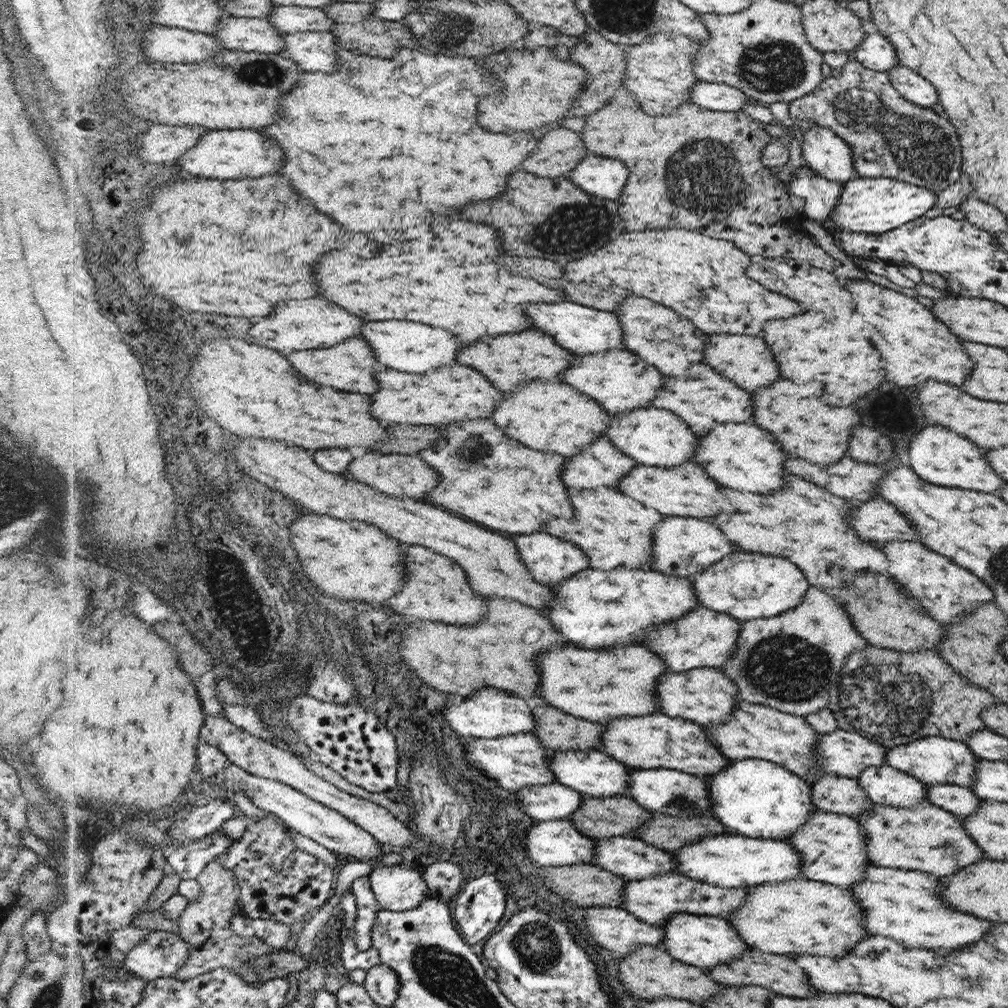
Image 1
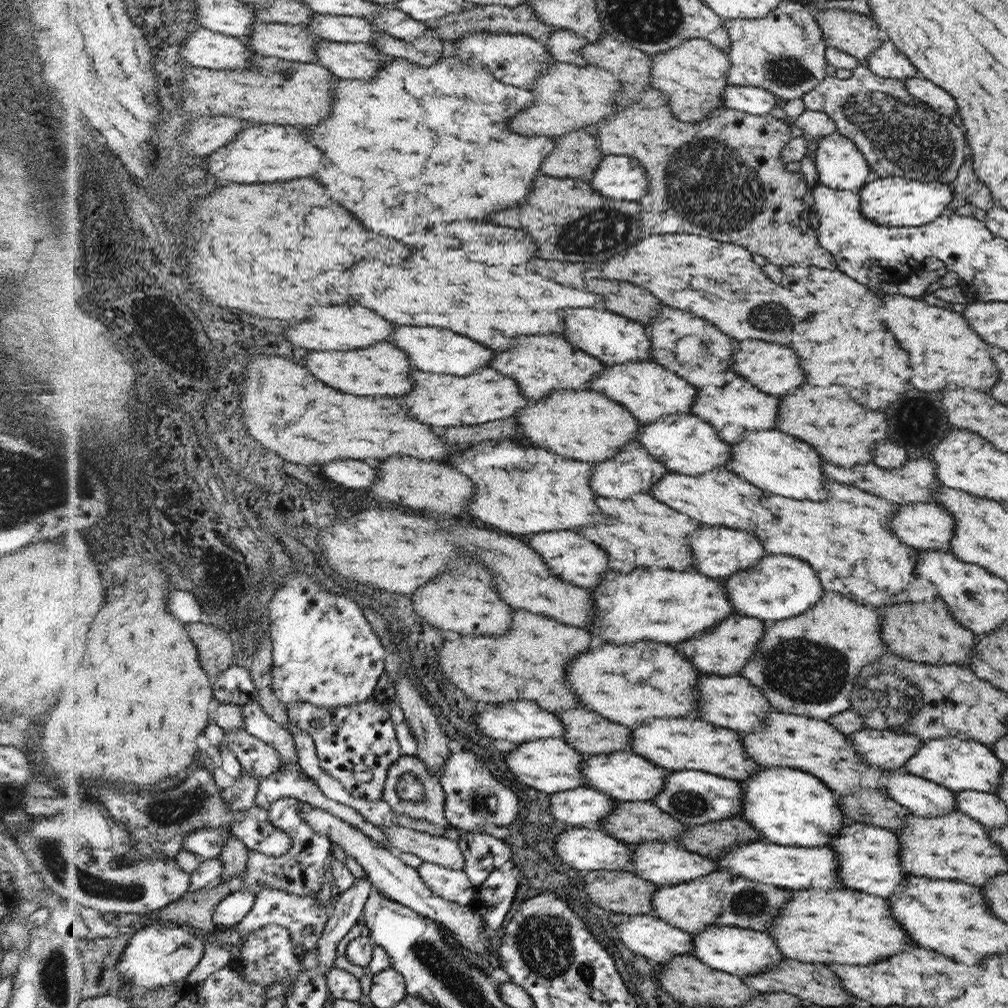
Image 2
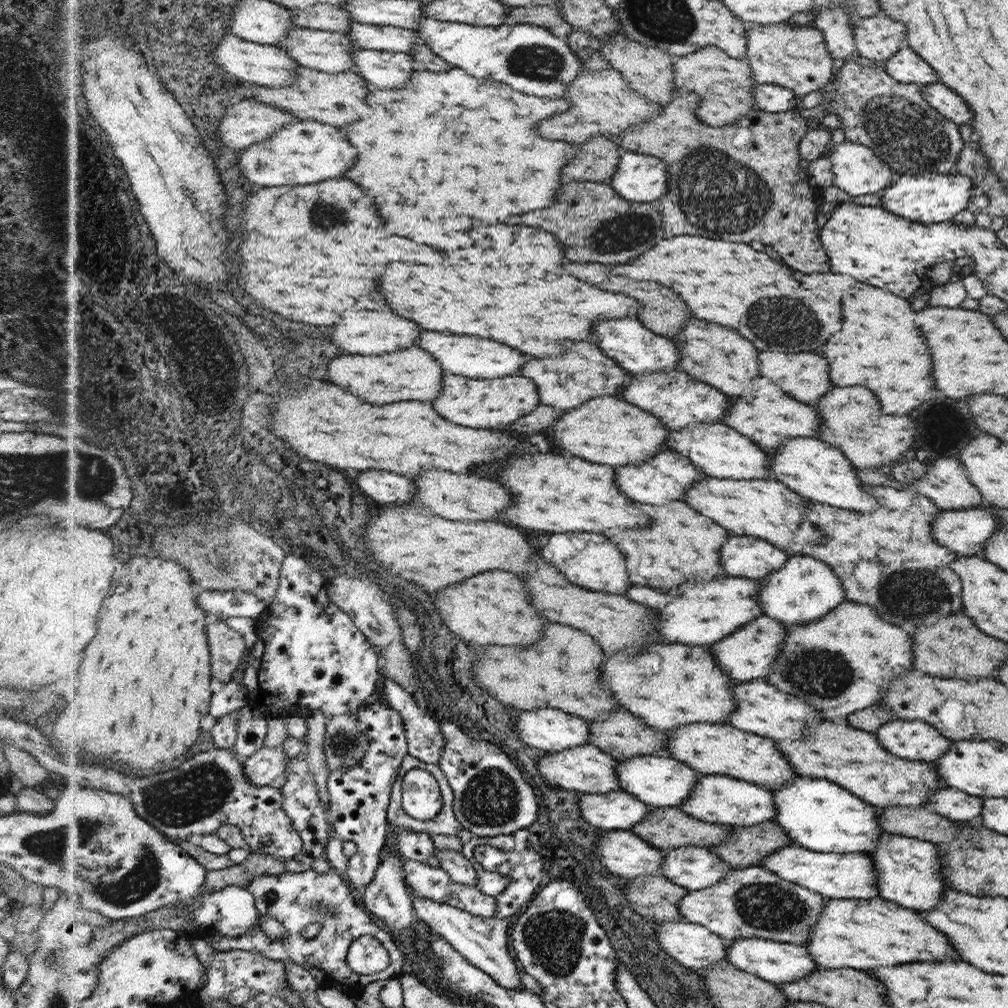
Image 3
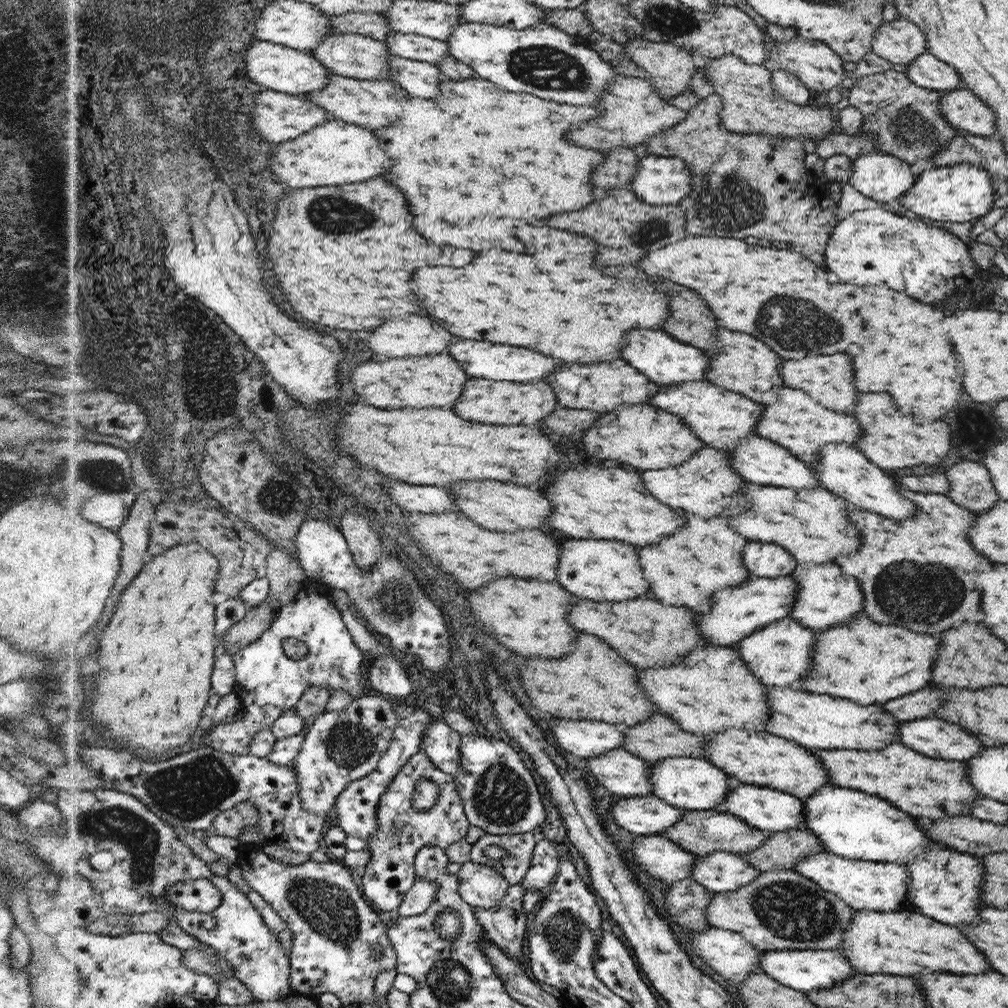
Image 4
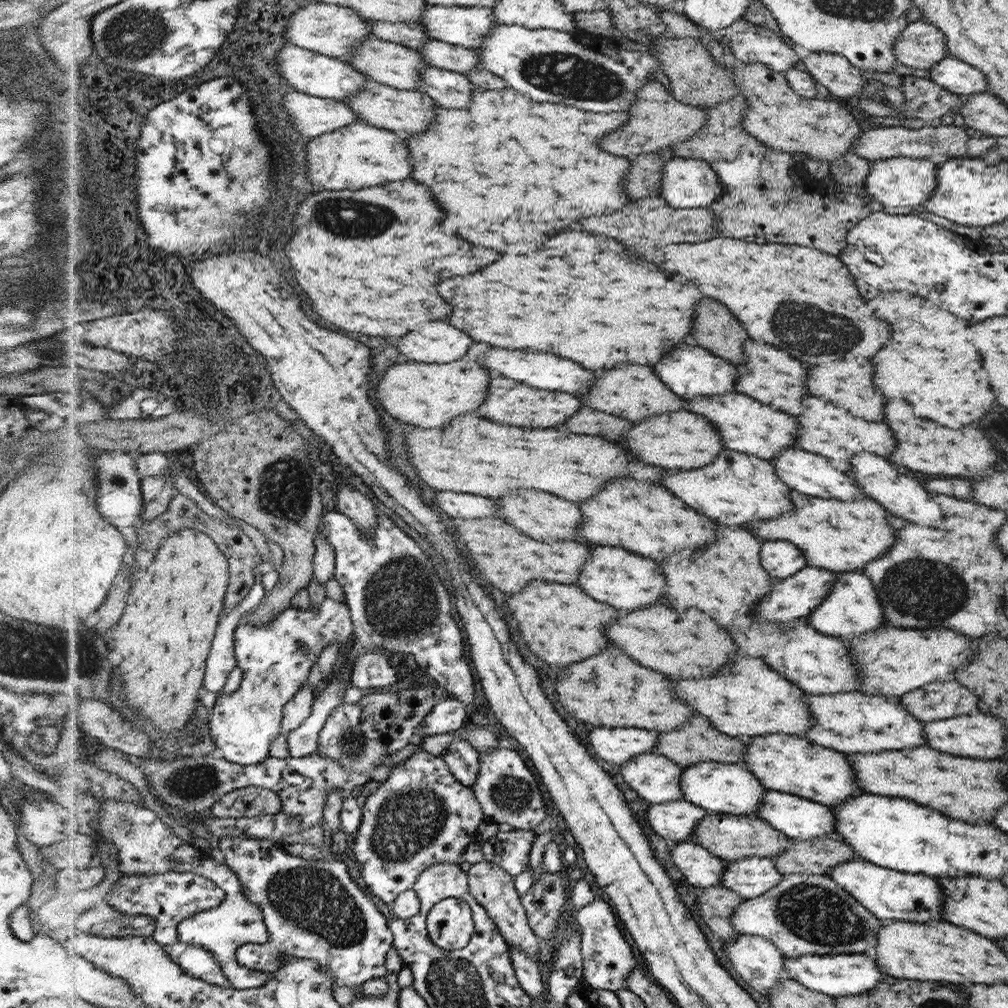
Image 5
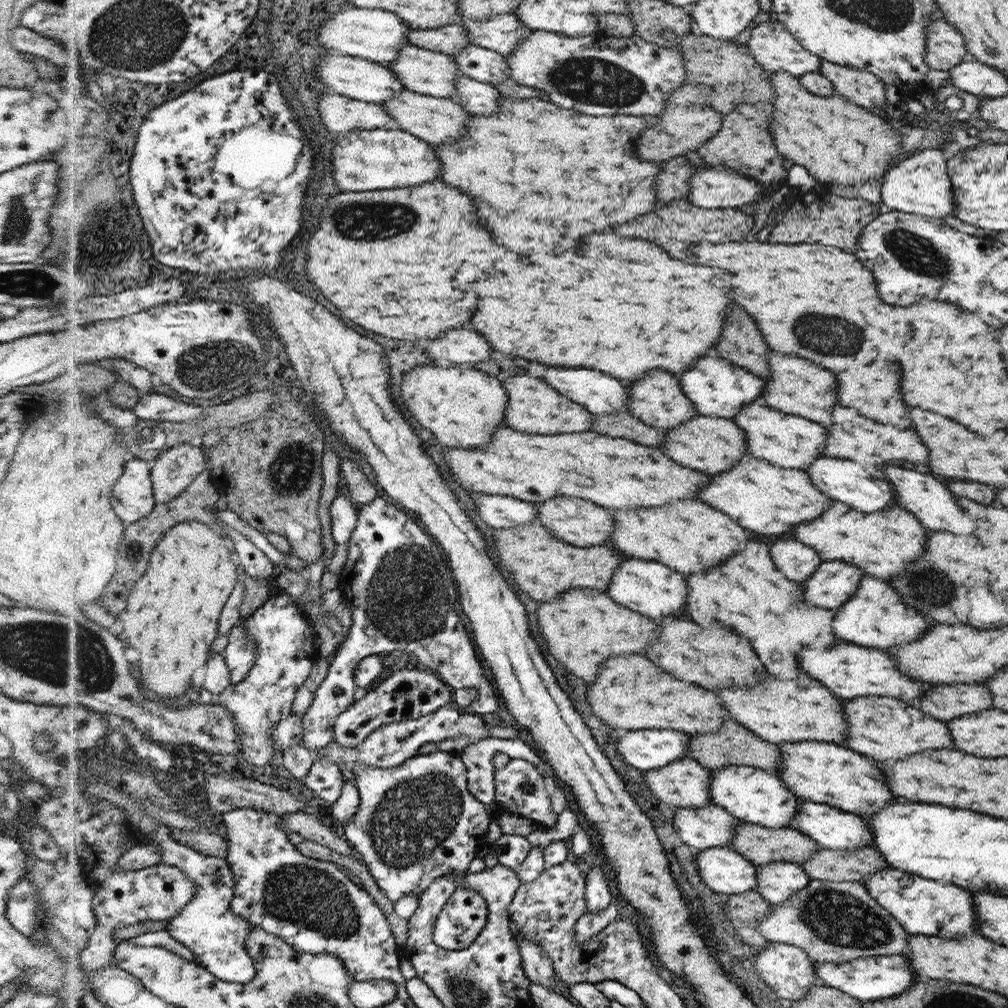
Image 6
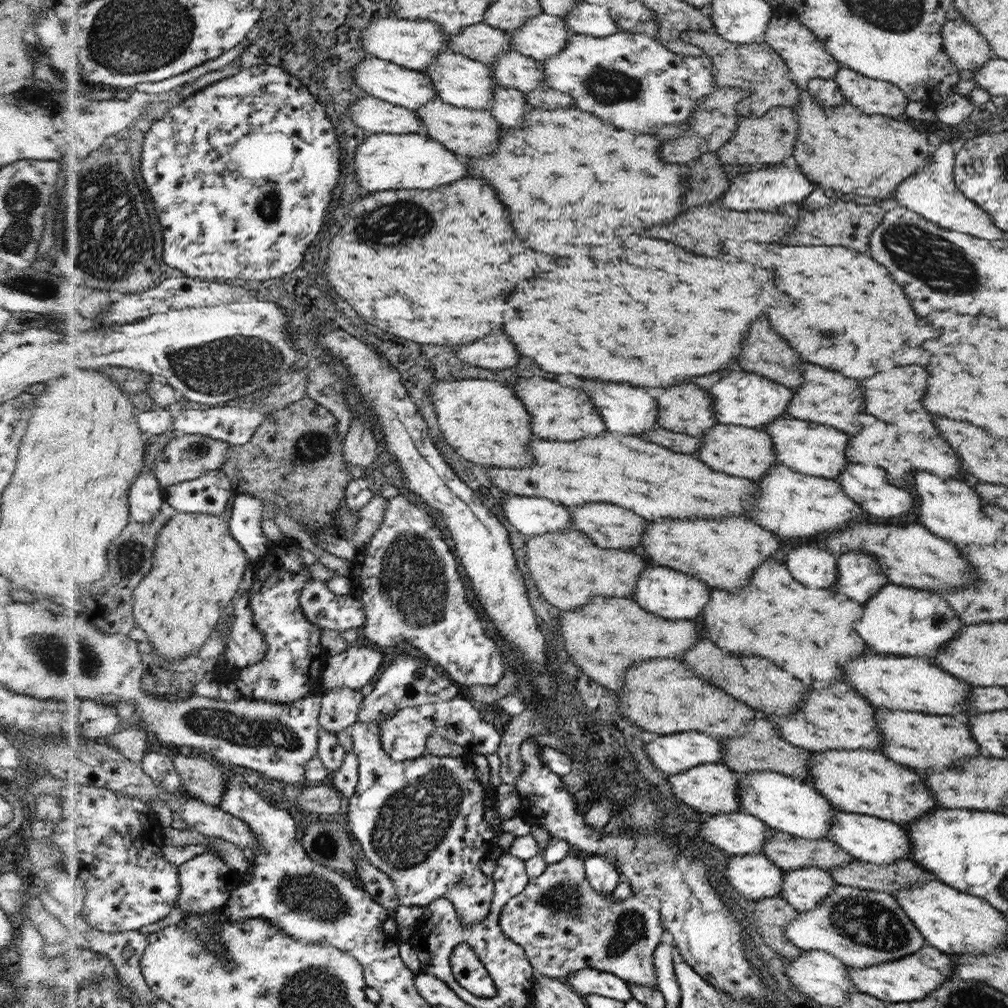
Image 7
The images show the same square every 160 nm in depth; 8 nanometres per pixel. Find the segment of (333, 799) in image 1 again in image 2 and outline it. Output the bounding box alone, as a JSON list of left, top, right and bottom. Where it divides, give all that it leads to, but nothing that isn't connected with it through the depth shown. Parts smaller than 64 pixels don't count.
[226,728,465,870]

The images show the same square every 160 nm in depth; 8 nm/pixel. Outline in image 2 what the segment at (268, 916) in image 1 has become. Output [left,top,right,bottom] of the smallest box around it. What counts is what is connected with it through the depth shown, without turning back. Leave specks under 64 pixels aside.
[244,797,333,896]

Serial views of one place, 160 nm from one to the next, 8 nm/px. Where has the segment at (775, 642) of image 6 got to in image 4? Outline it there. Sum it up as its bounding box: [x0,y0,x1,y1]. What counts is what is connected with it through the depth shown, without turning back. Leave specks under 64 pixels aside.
[640,514,752,614]

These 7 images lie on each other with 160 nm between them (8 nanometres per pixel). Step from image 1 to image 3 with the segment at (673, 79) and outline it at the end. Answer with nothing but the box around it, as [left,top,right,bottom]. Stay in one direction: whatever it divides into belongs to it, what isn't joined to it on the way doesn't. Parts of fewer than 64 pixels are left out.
[674,46,757,127]

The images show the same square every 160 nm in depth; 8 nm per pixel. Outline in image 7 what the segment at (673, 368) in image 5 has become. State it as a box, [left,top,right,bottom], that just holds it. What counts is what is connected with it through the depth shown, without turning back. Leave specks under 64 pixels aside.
[706,372,793,429]

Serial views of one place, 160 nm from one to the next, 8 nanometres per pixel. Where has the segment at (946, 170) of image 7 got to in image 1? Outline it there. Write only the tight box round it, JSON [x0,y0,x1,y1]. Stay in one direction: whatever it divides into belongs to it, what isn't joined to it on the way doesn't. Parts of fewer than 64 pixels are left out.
[799,125,857,184]

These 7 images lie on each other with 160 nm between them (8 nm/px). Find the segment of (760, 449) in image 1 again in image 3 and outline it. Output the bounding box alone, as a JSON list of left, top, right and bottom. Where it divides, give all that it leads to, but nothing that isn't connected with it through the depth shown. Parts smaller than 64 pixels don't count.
[769,438,879,512]

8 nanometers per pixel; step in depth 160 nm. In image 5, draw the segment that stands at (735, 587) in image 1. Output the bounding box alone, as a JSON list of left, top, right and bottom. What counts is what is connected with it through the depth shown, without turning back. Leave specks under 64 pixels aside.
[808,571,889,641]

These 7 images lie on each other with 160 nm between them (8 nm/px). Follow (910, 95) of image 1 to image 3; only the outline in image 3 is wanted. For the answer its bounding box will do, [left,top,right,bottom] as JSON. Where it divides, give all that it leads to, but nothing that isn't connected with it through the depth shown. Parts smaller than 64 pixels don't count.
[922,83,974,125]

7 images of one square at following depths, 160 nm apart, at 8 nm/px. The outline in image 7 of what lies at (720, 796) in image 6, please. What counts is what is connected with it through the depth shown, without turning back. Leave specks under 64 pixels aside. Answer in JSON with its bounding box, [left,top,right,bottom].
[739,772,838,840]

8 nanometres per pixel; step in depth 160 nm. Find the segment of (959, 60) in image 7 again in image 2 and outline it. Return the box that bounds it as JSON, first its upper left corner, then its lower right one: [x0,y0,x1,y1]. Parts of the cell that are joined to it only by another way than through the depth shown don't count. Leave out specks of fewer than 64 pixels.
[813,5,884,62]

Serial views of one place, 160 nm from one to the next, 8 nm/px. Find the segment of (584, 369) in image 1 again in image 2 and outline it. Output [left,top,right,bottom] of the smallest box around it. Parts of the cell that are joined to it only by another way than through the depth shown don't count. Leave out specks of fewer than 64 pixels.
[591,361,697,424]

